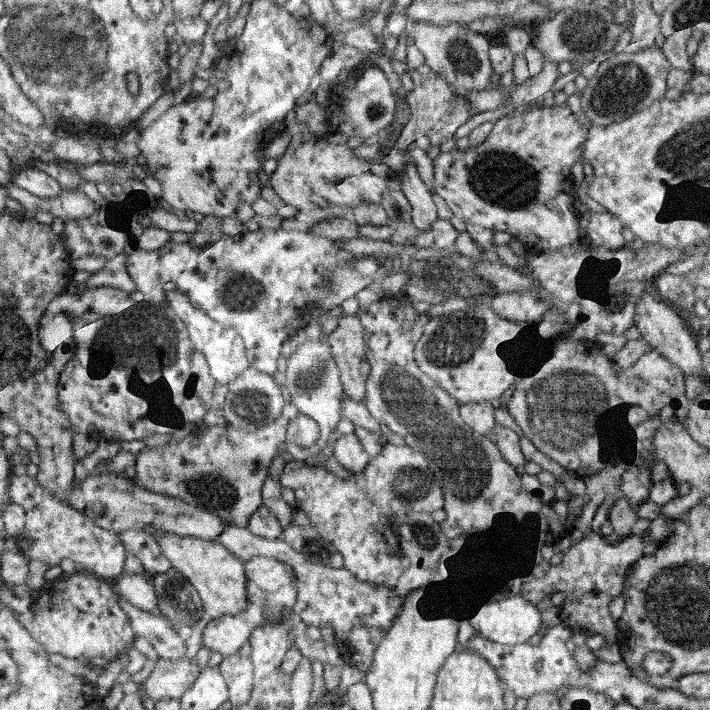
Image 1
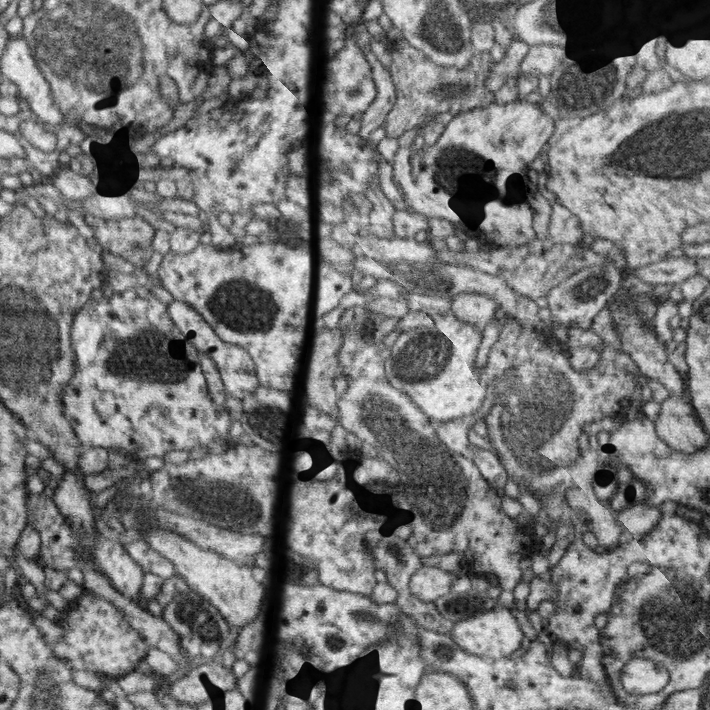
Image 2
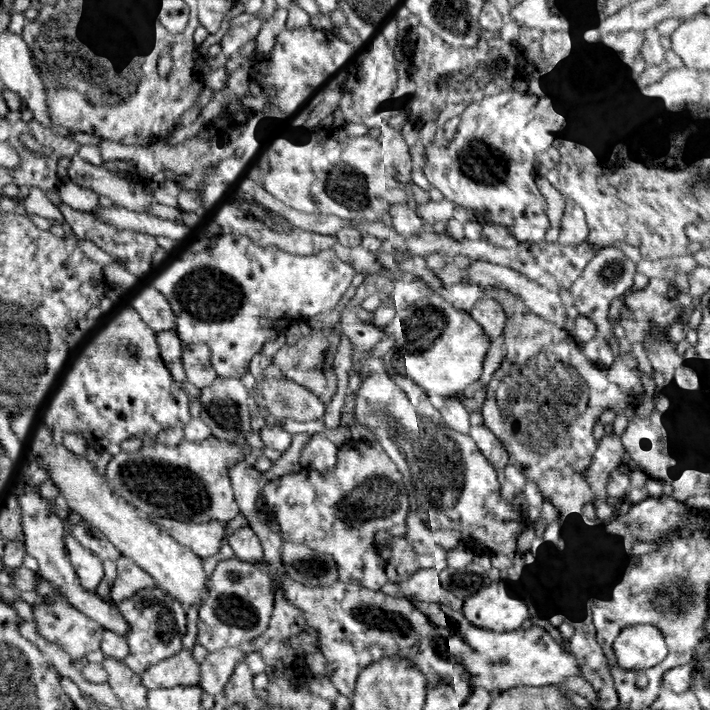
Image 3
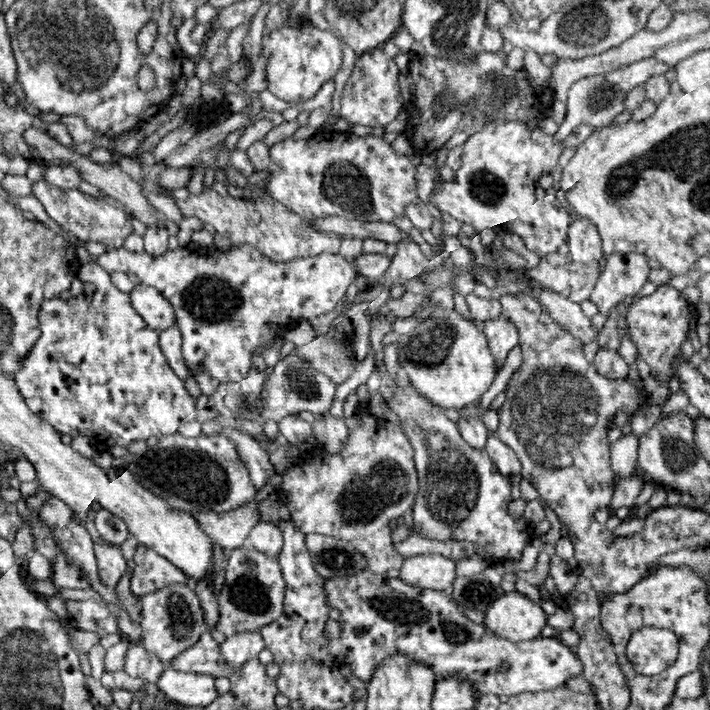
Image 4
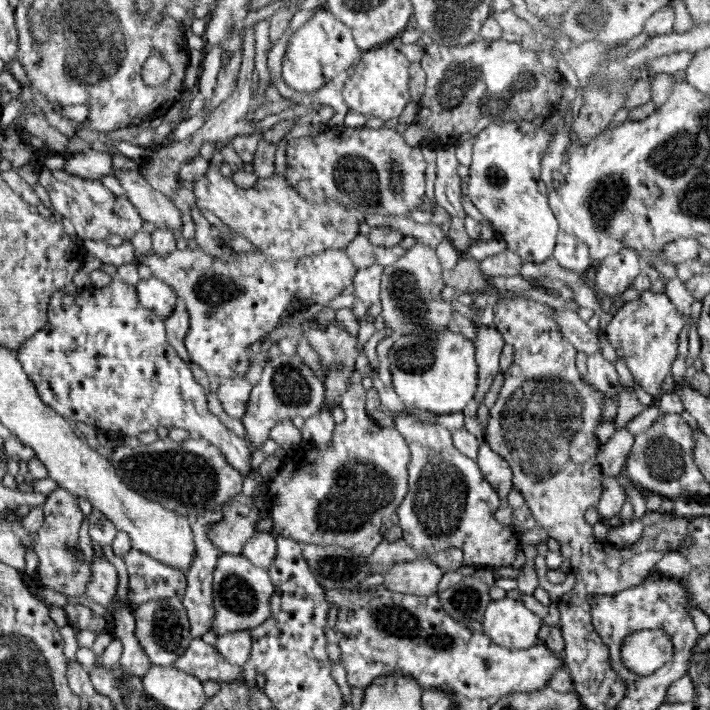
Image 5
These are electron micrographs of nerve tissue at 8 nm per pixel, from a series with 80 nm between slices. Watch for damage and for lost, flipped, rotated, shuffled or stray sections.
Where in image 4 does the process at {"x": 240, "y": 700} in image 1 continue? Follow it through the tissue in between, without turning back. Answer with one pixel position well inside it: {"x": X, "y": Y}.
{"x": 238, "y": 650}

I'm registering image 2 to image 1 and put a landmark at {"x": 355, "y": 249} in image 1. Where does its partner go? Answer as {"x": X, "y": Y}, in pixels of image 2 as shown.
{"x": 332, "y": 265}

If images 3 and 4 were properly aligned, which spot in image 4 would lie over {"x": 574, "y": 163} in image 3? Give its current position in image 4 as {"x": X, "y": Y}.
{"x": 593, "y": 176}

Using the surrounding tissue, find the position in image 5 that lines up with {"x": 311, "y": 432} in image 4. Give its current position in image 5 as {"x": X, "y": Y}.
{"x": 302, "y": 438}

